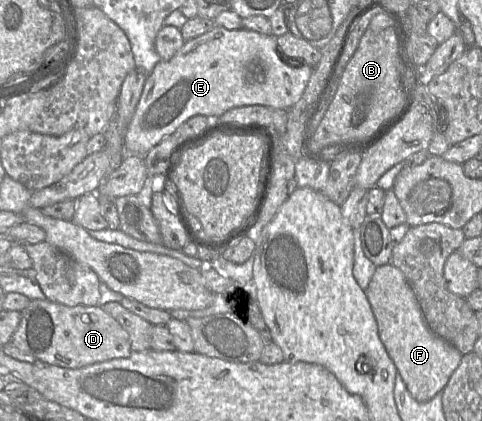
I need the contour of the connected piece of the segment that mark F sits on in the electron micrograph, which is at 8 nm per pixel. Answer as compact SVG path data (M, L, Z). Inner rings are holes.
M391 263L376 268L365 291L378 325L380 340L412 397L428 402L443 392L463 354L428 327L404 274Z

